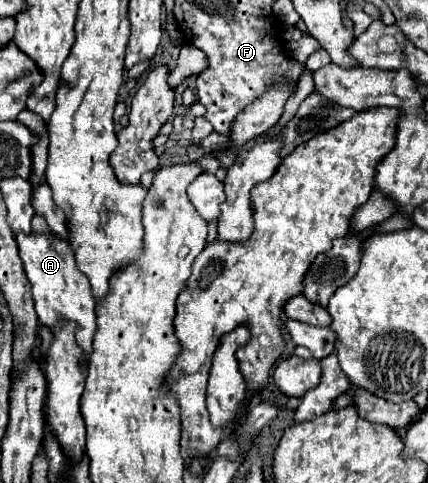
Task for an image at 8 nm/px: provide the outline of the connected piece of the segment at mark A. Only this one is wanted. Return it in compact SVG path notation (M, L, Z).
M18 235L18 249L20 249L20 259L24 261L24 271L26 277L32 285L32 297L36 301L36 313L40 323L46 327L60 325L64 321L76 323L76 343L82 349L82 361L80 367L88 369L90 355L92 355L92 343L94 343L94 333L96 333L96 305L90 295L90 283L84 273L78 271L74 263L74 253L70 249L70 243L64 239L52 239L46 235Z

